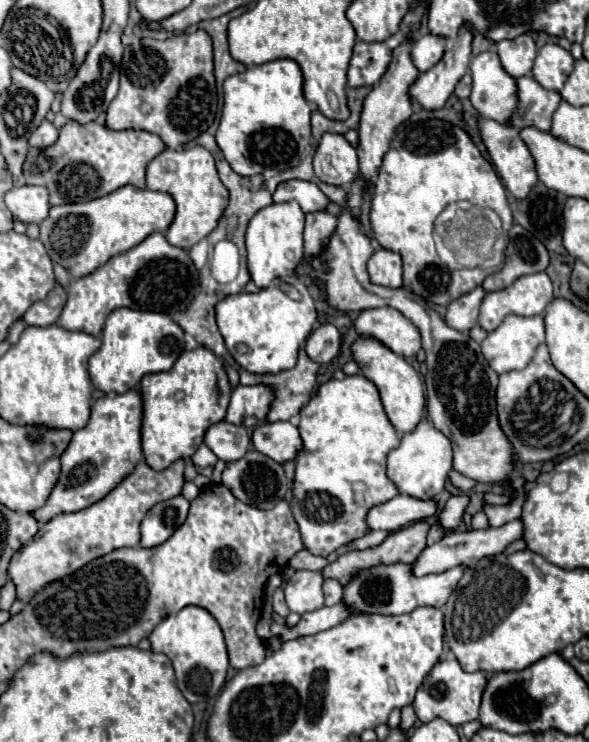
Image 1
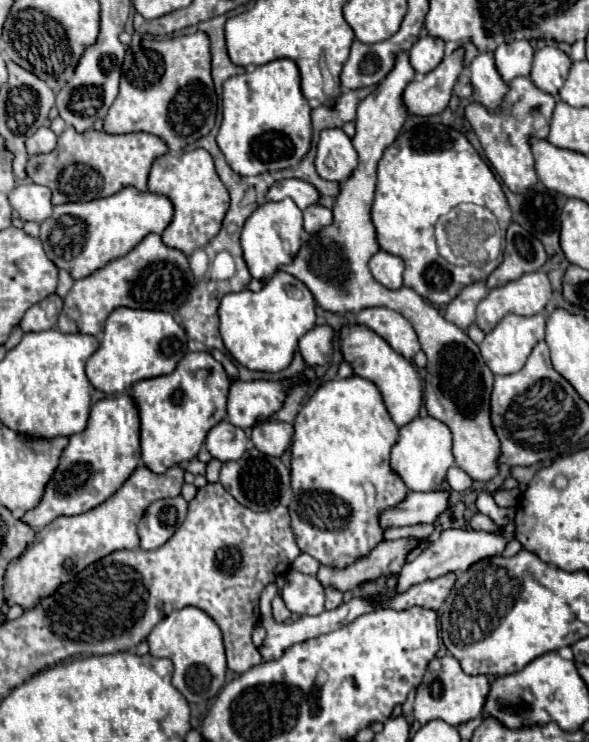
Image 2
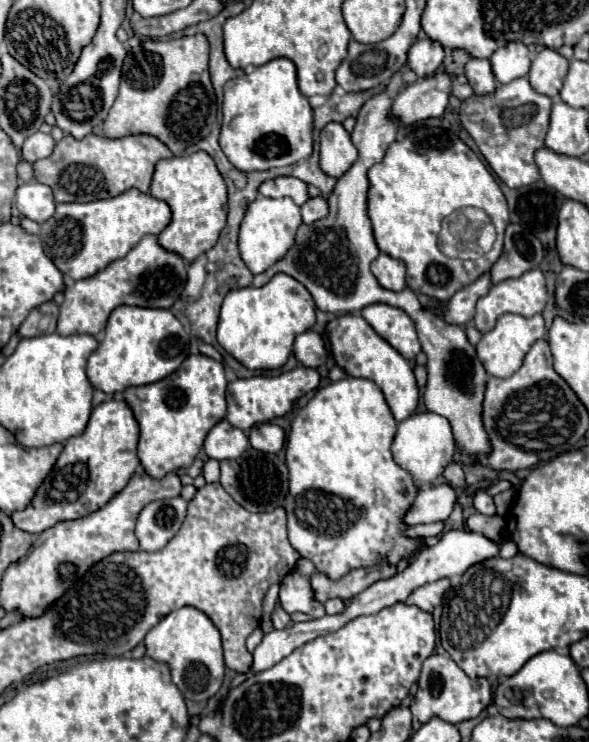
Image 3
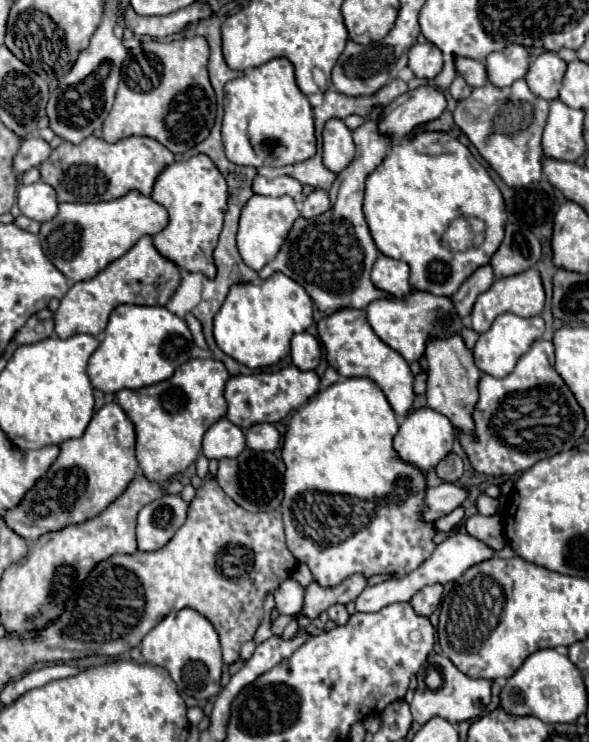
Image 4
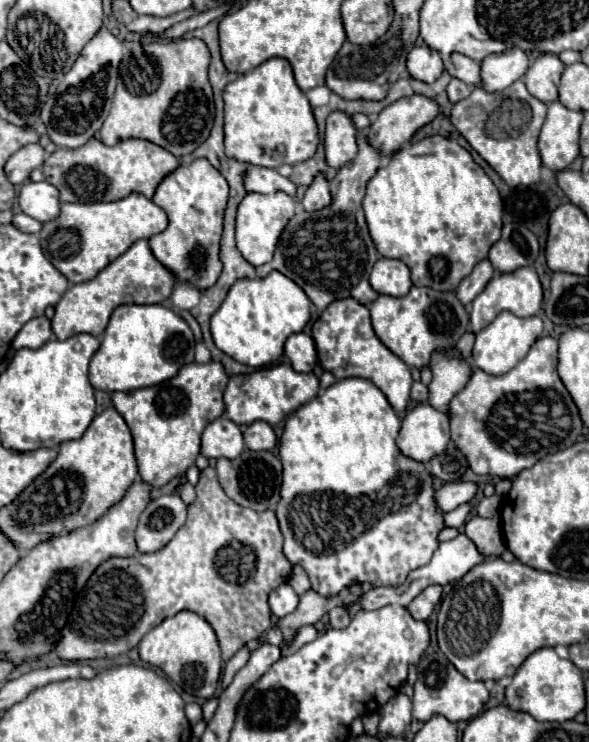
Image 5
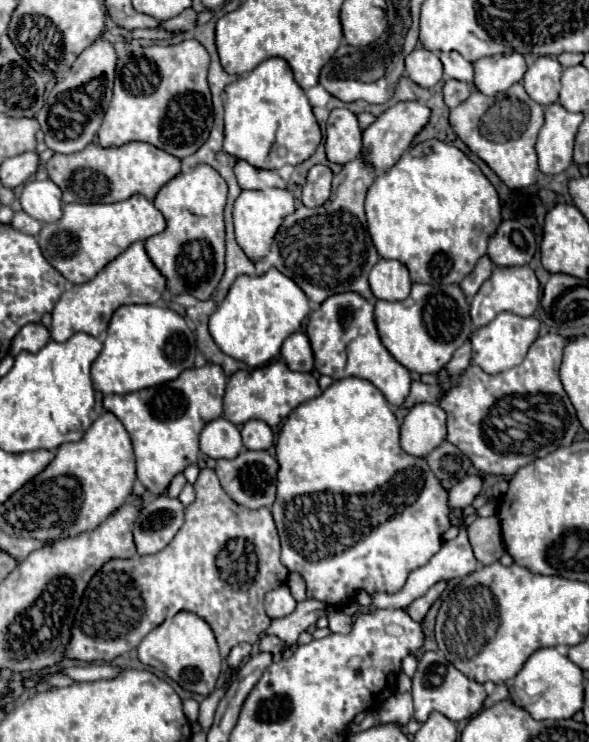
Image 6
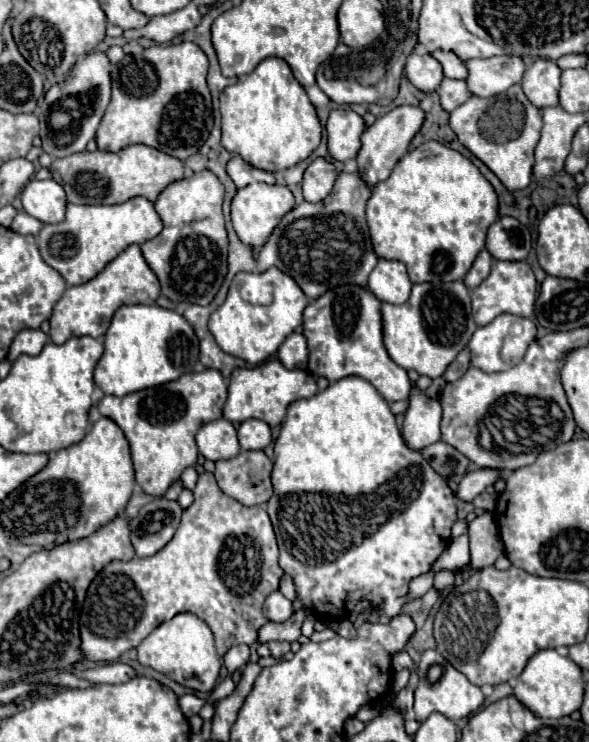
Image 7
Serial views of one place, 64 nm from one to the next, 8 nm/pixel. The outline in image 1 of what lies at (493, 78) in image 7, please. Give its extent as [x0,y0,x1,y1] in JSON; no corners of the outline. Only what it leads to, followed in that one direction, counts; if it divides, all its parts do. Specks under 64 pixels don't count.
[498,34,536,76]

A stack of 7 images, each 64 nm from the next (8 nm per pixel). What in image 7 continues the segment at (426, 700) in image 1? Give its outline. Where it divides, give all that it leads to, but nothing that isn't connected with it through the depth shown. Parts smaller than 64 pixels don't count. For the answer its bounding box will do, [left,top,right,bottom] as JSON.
[414,650,484,722]

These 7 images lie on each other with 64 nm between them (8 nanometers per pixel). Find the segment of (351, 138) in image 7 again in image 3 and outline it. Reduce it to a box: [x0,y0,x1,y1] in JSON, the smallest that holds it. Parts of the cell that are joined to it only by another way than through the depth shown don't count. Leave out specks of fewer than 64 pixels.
[320,122,358,178]

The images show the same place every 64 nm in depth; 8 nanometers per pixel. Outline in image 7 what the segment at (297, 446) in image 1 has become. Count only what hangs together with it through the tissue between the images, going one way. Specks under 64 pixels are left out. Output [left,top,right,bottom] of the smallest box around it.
[238,420,272,450]

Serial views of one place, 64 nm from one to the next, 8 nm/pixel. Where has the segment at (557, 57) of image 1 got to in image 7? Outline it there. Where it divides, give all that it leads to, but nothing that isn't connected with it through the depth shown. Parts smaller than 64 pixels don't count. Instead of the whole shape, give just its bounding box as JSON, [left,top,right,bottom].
[522,58,560,108]

